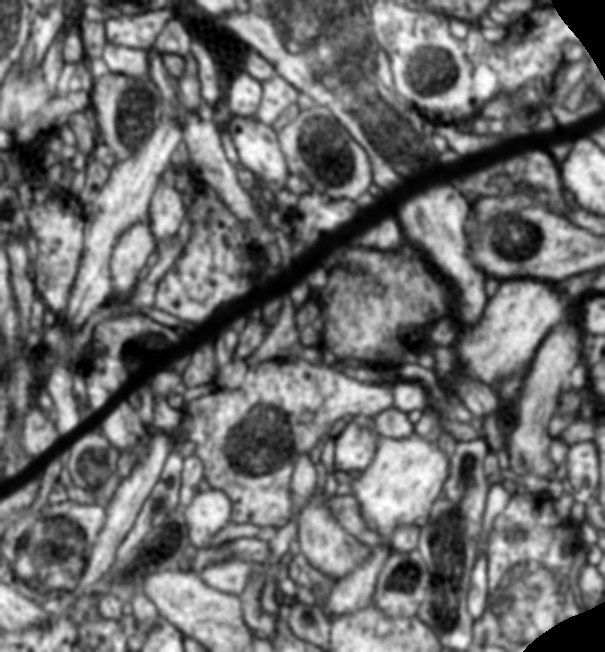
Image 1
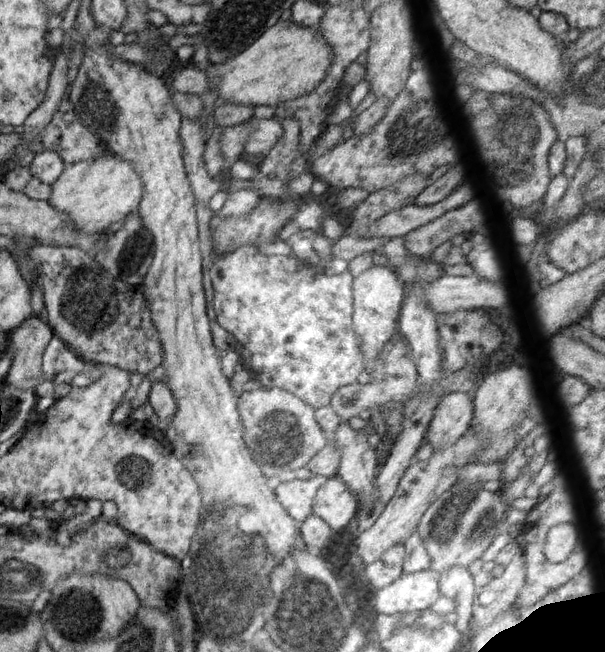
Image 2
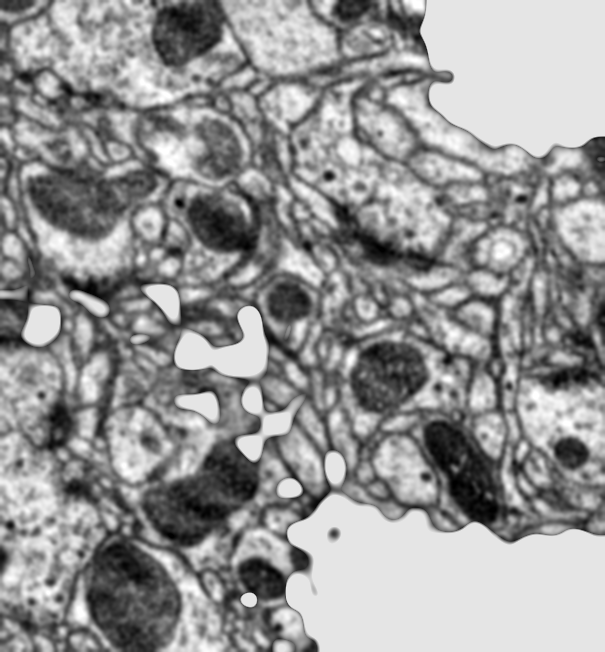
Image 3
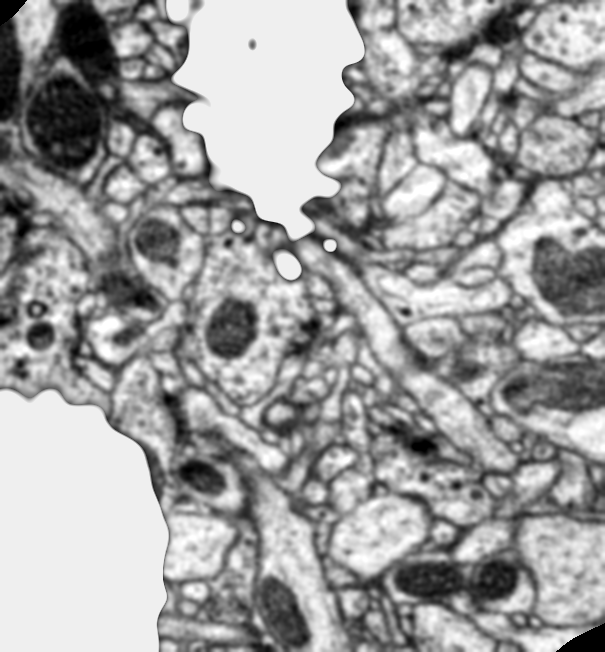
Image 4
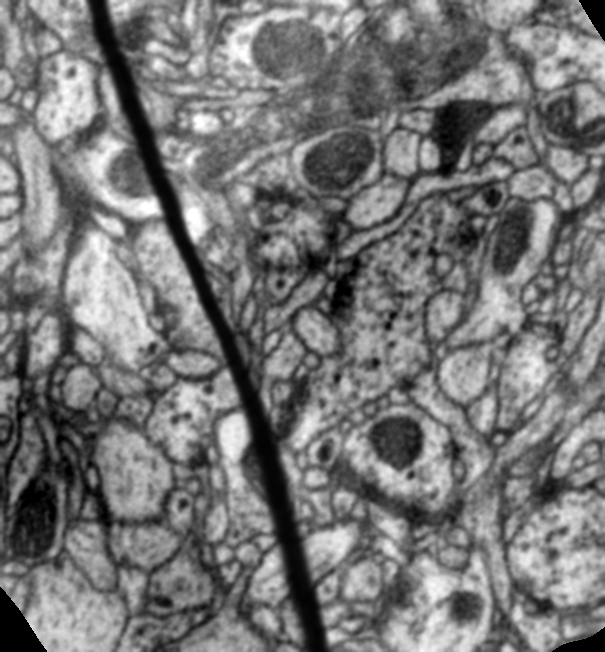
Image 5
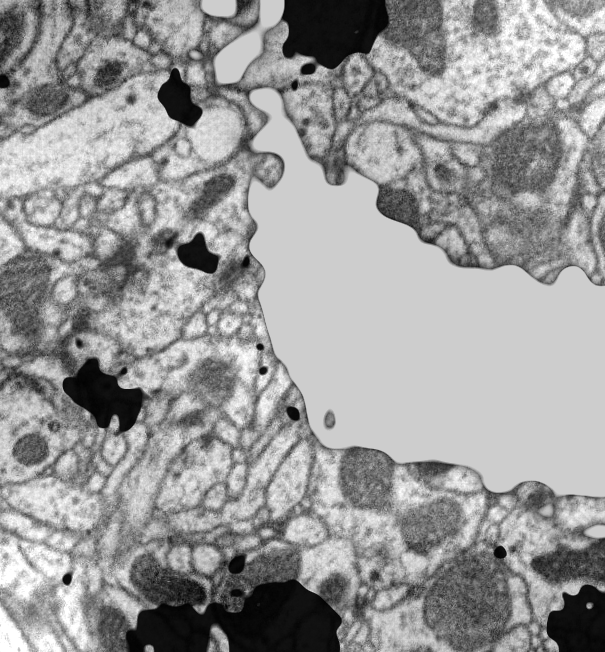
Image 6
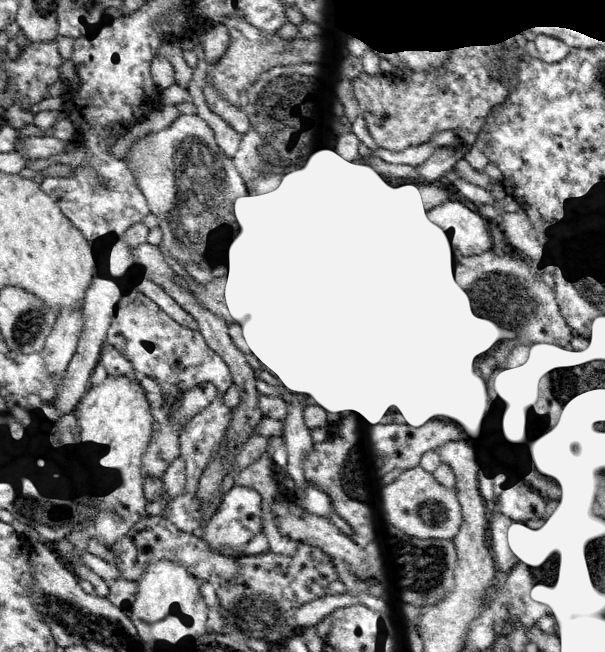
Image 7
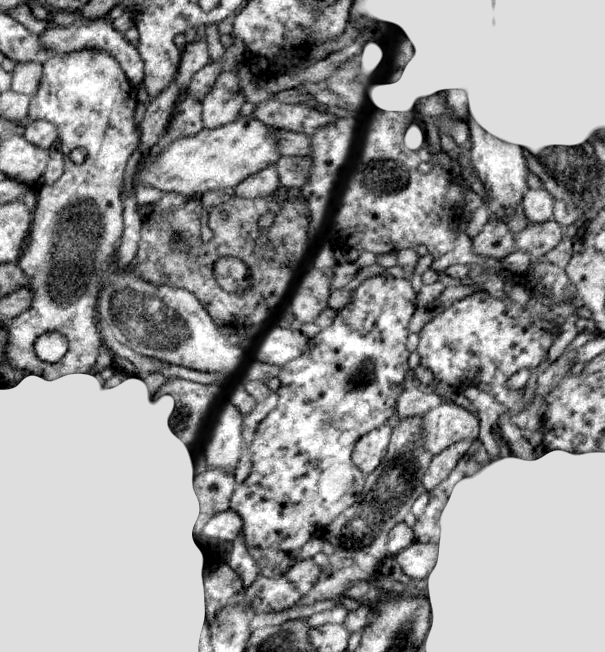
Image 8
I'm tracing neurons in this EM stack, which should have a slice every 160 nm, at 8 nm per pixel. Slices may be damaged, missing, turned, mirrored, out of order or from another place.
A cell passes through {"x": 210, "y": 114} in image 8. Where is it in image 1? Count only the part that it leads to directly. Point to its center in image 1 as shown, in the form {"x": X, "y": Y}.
{"x": 449, "y": 545}

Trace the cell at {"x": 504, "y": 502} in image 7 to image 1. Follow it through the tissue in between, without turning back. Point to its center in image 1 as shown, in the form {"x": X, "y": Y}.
{"x": 243, "y": 94}

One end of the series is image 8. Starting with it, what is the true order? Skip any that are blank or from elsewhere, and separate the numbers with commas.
8, 5, 1, 2, 4, 7, 3, 6

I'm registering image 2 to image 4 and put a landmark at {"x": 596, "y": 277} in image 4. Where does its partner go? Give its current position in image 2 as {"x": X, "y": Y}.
{"x": 514, "y": 123}

